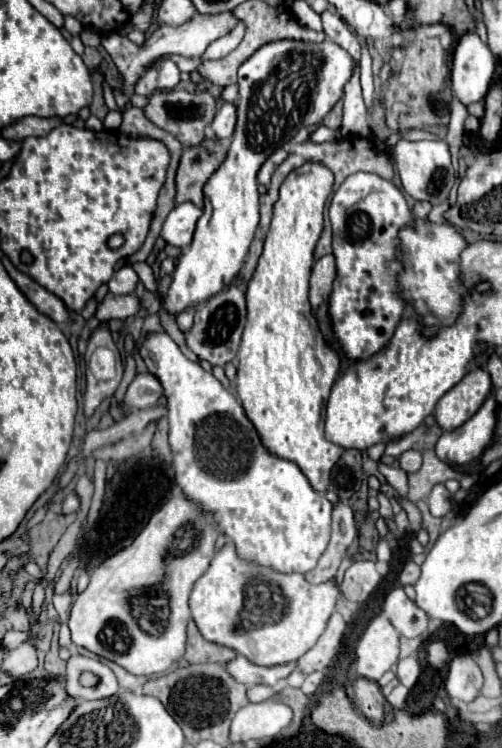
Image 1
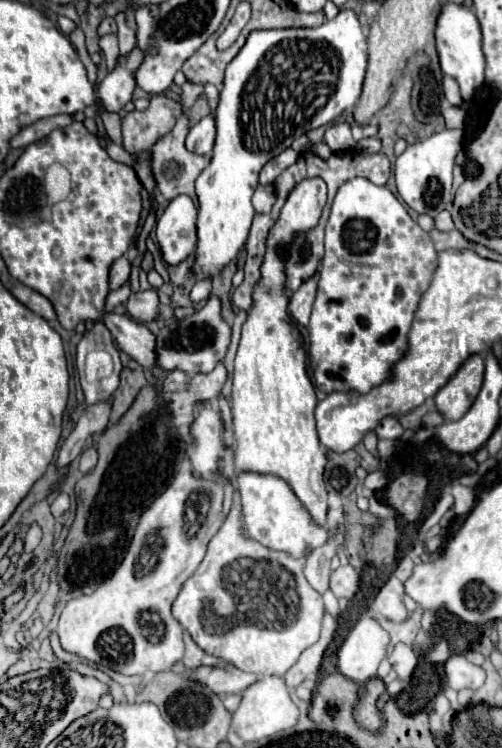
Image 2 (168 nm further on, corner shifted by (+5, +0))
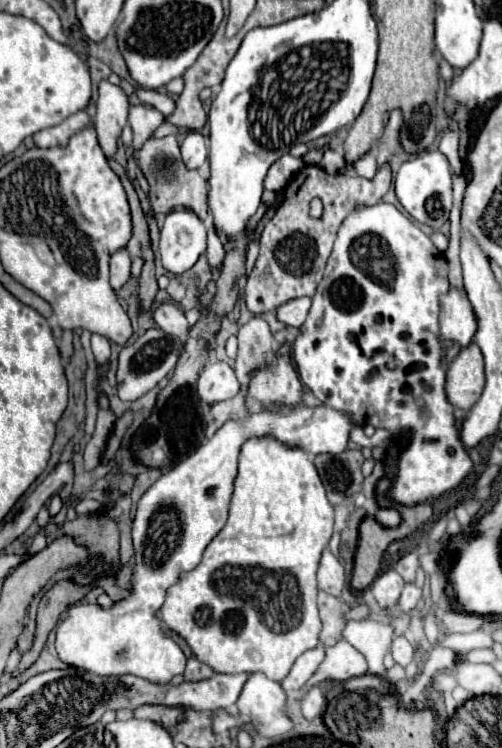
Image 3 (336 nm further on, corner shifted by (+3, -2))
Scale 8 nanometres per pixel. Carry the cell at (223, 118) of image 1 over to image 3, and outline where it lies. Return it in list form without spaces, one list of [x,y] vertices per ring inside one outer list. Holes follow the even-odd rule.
[[[190,131],[180,145],[180,151],[182,151],[182,161],[186,169],[198,169],[208,157],[206,137],[198,131]]]

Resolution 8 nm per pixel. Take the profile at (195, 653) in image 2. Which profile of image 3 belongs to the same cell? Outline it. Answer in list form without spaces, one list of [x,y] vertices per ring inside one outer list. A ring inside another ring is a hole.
[[[190,657],[188,659],[188,665],[186,665],[186,671],[184,671],[184,679],[186,681],[202,681],[202,679],[210,679],[214,675],[214,671],[200,663],[196,657]]]

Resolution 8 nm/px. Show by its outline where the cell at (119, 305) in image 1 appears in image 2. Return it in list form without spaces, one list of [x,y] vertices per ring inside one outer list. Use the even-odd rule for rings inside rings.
[[[154,289],[132,293],[126,301],[126,311],[136,321],[152,321],[158,315],[158,295]]]

